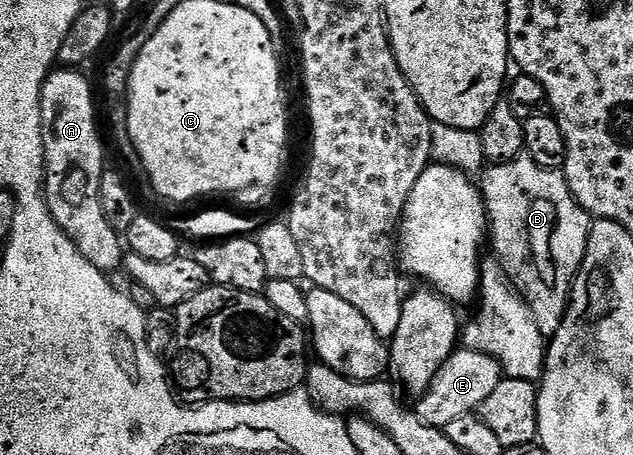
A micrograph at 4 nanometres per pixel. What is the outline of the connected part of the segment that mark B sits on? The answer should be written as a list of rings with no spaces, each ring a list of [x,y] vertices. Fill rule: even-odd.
[[[523,154],[507,164],[490,164],[480,179],[482,200],[486,203],[488,240],[494,243],[493,255],[502,263],[504,270],[513,280],[522,297],[528,302],[540,326],[540,334],[552,337],[560,330],[560,322],[566,317],[566,306],[570,303],[570,290],[578,268],[586,253],[586,243],[592,217],[574,200],[561,171],[553,172],[536,166],[529,156]]]

